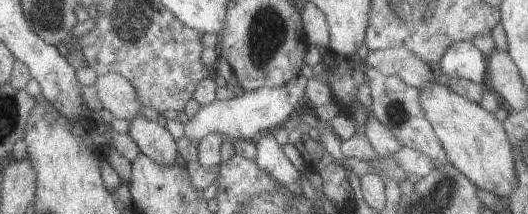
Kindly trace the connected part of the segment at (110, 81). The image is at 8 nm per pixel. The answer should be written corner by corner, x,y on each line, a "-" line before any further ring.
117,73
97,75
97,79
93,81
93,89
103,109
107,109
113,119
131,121
133,115
141,109
141,105
135,101
131,85

